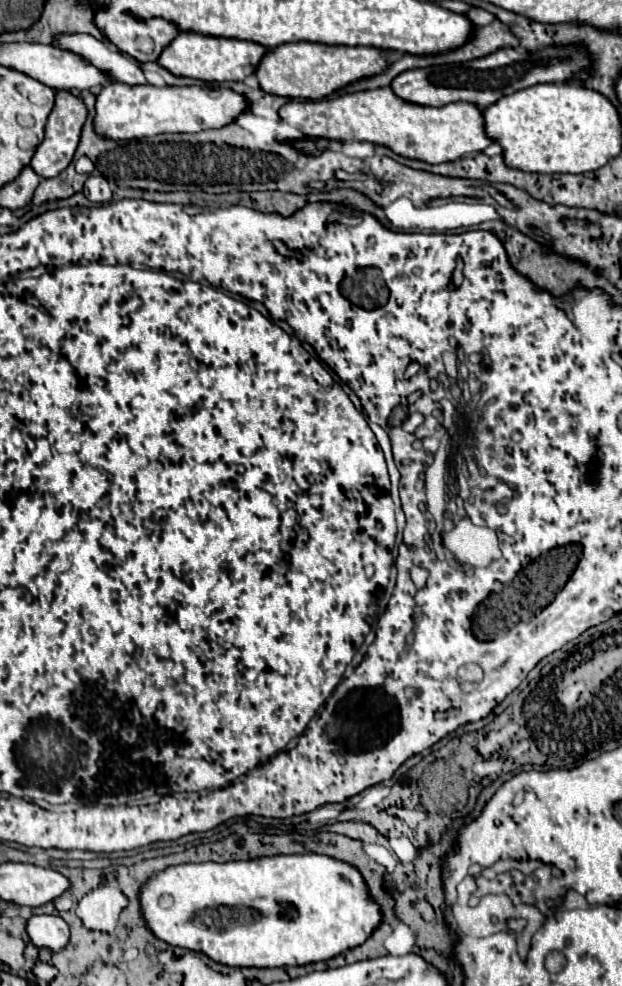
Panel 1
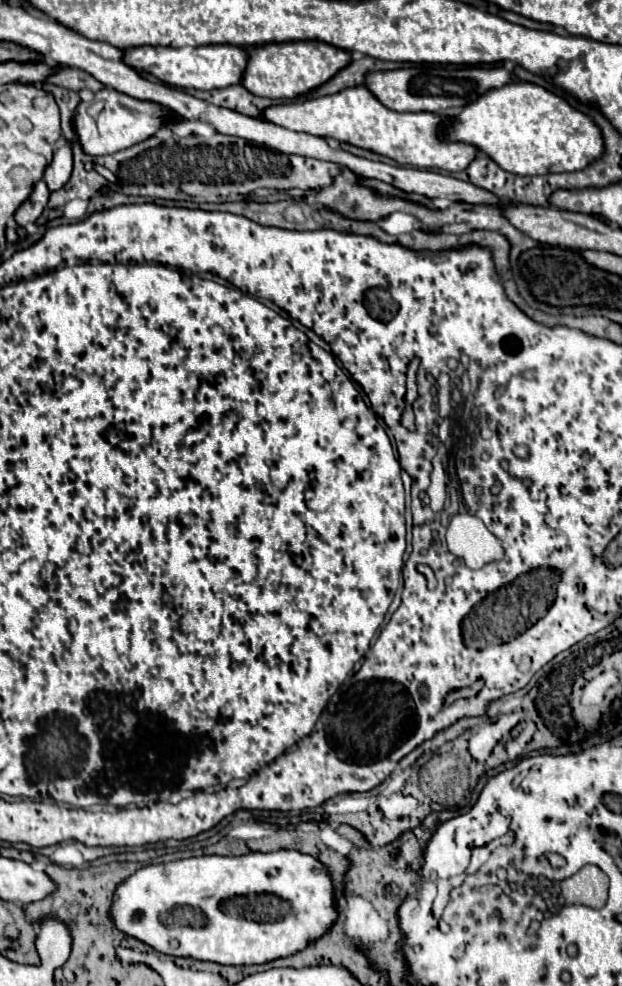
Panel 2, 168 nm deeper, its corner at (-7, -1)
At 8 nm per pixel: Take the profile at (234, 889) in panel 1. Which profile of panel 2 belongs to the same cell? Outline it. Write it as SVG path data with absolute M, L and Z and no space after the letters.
M299 851L247 853L241 857L203 855L141 867L117 887L111 915L117 929L161 953L219 965L263 965L291 957L321 939L339 917L331 871L319 859Z

